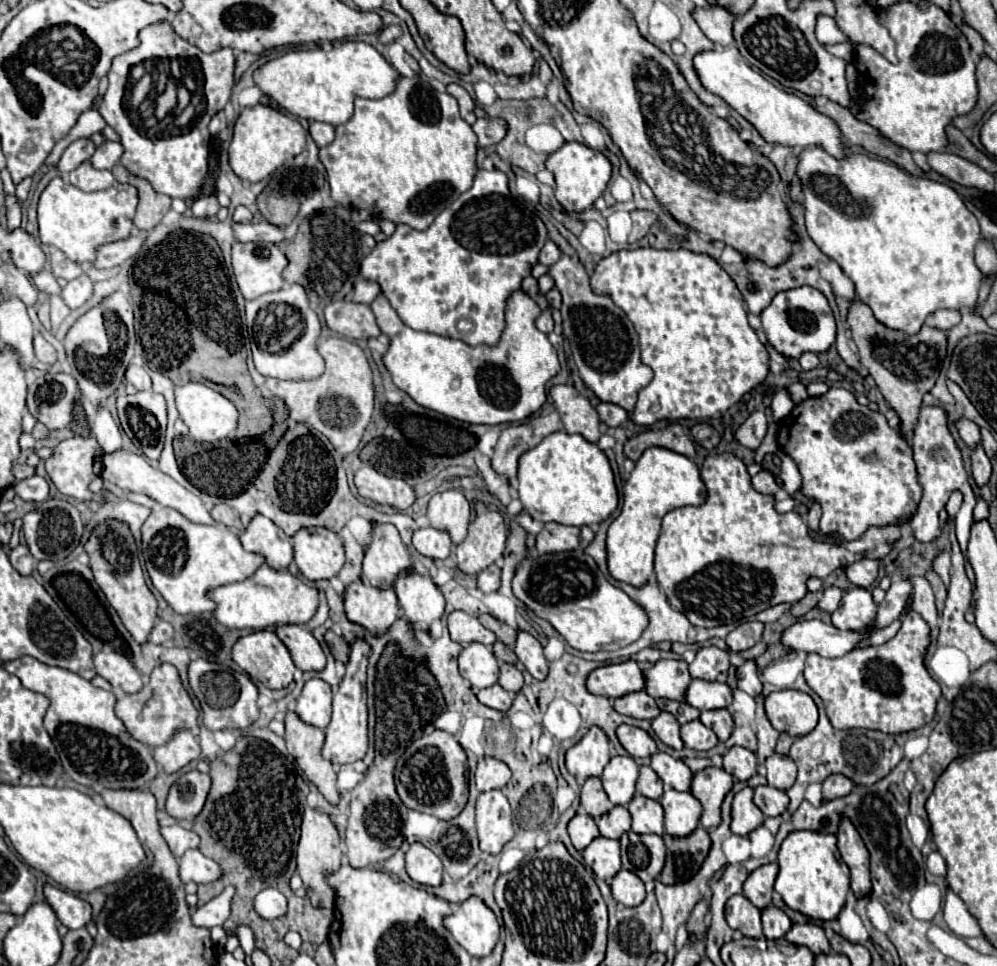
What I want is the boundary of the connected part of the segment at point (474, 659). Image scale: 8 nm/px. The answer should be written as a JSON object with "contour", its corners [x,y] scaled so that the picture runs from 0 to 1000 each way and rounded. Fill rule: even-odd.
{"contour":[[[471,666],[469,670],[463,672],[459,688],[461,688],[461,699],[469,703],[475,713],[485,713],[499,705],[502,697],[499,684],[493,676],[493,670],[489,668]]]}

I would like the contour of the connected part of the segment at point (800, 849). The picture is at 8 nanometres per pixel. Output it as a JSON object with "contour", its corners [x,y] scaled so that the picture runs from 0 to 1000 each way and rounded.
{"contour":[[[818,860],[792,862],[782,875],[780,895],[778,922],[792,941],[822,953],[837,953],[843,947],[853,920],[853,900],[845,889],[841,889],[837,864]]]}

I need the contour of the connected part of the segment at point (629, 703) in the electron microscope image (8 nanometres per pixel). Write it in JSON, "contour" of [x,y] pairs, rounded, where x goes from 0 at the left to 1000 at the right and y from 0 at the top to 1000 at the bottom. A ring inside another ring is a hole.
{"contour":[[[640,715],[640,717],[632,717],[628,722],[616,724],[616,734],[622,740],[630,740],[630,742],[638,742],[638,744],[650,744],[650,746],[654,746],[662,738],[658,726],[648,715]]]}

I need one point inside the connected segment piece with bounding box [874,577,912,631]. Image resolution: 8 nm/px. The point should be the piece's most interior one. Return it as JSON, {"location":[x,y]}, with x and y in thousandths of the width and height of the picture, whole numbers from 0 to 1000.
{"location":[899,620]}

